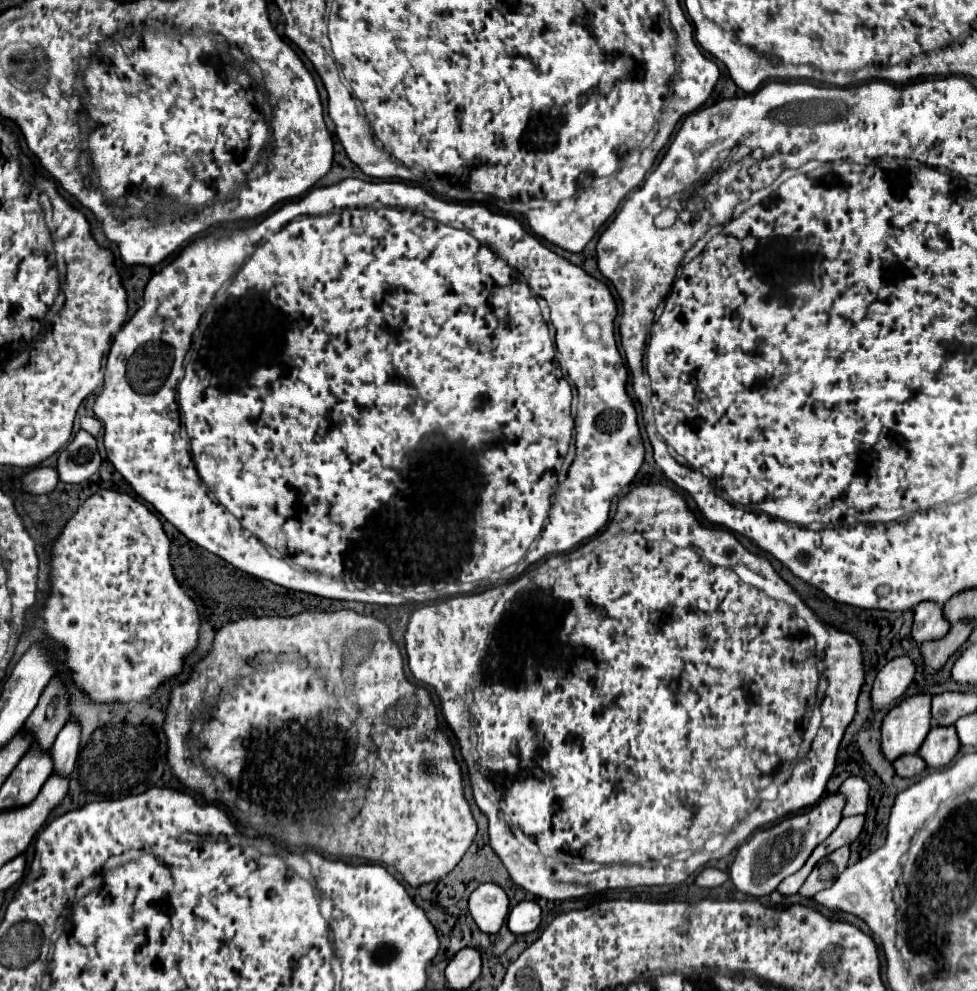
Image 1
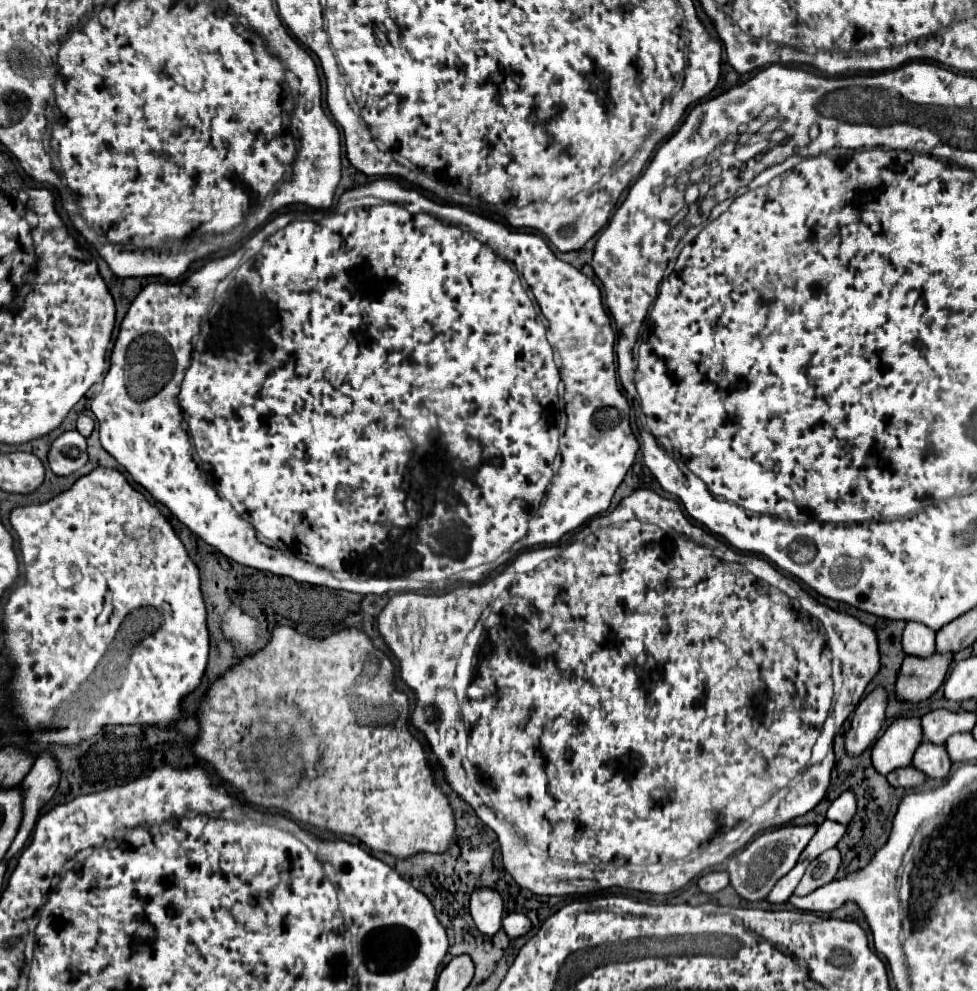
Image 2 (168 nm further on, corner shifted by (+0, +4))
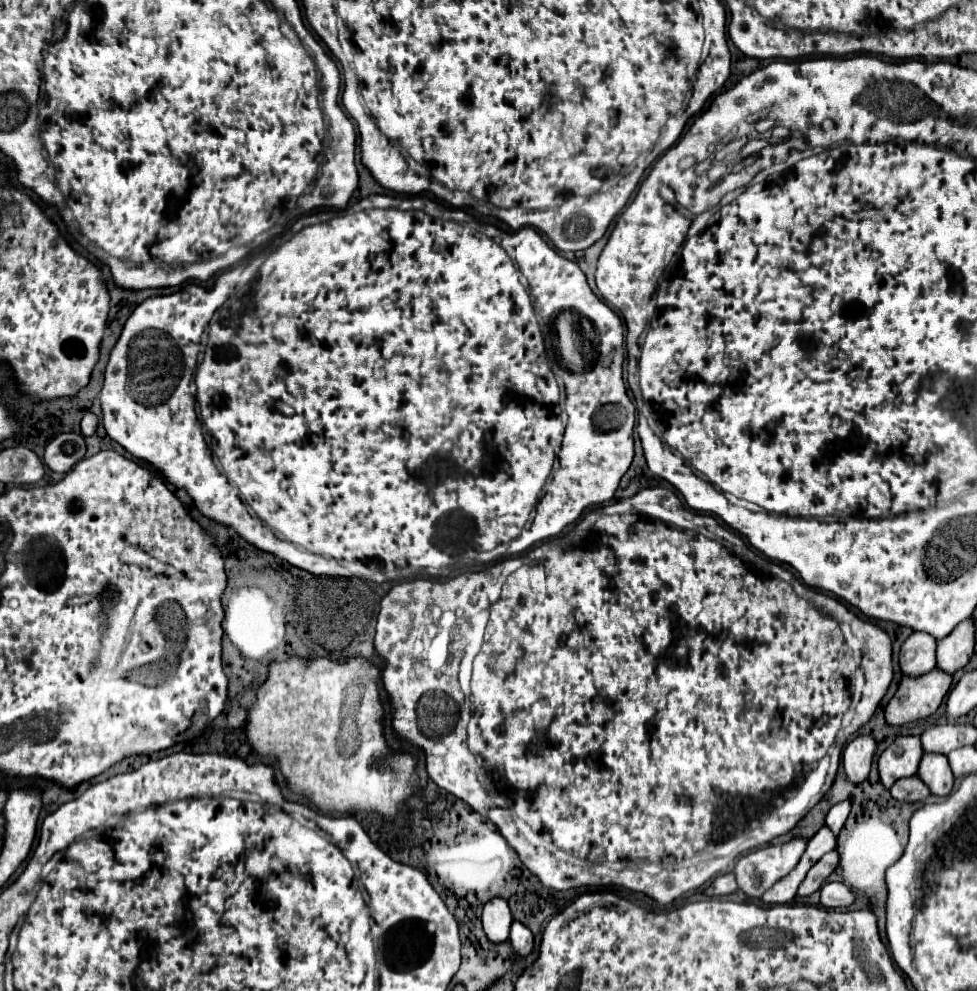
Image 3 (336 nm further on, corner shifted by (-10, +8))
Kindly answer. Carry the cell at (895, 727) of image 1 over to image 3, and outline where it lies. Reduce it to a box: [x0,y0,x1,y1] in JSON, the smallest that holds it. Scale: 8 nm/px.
[878,735,924,789]

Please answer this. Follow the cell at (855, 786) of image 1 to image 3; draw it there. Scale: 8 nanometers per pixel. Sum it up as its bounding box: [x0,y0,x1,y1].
[826,801,852,835]

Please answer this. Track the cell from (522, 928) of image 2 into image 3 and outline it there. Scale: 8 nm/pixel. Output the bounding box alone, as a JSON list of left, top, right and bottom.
[510,921,534,957]

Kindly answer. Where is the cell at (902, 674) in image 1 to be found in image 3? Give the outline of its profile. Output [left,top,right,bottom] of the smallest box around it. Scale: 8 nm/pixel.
[844,735,876,783]

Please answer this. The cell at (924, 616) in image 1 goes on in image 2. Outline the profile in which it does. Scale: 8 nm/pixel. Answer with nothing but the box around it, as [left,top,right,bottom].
[902,623,936,657]

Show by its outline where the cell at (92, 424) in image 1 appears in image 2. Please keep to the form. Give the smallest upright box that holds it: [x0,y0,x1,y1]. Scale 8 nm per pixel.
[76,415,94,437]

